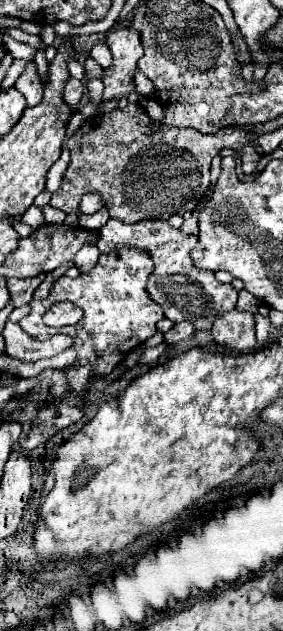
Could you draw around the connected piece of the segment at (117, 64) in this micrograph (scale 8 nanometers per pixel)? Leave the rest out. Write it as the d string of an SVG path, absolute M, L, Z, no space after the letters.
M120 27L116 33L108 35L108 45L114 55L114 63L108 71L104 71L102 83L104 83L104 101L122 99L128 97L136 85L136 63L142 57L142 45L140 45L140 33L136 29Z

